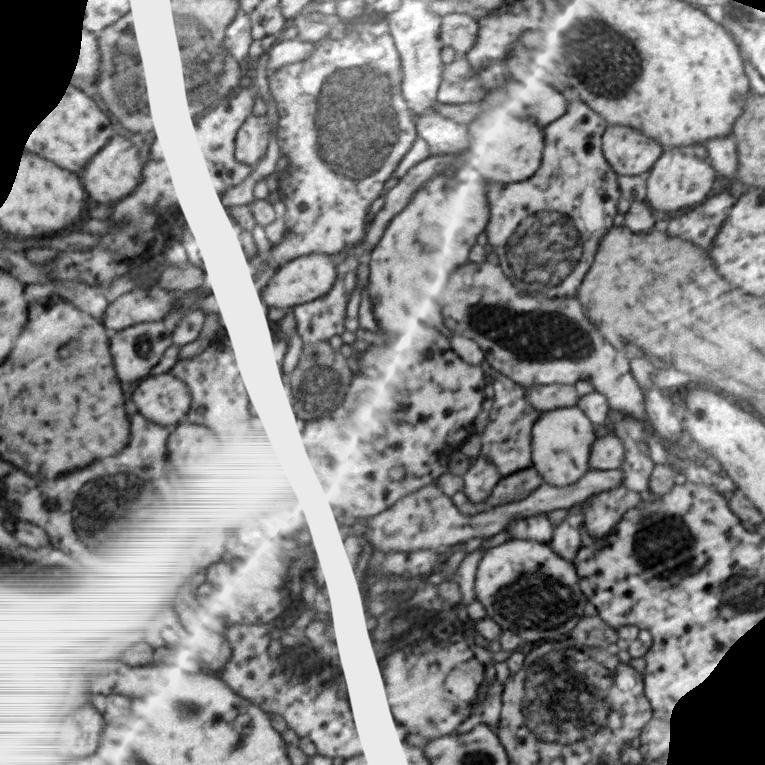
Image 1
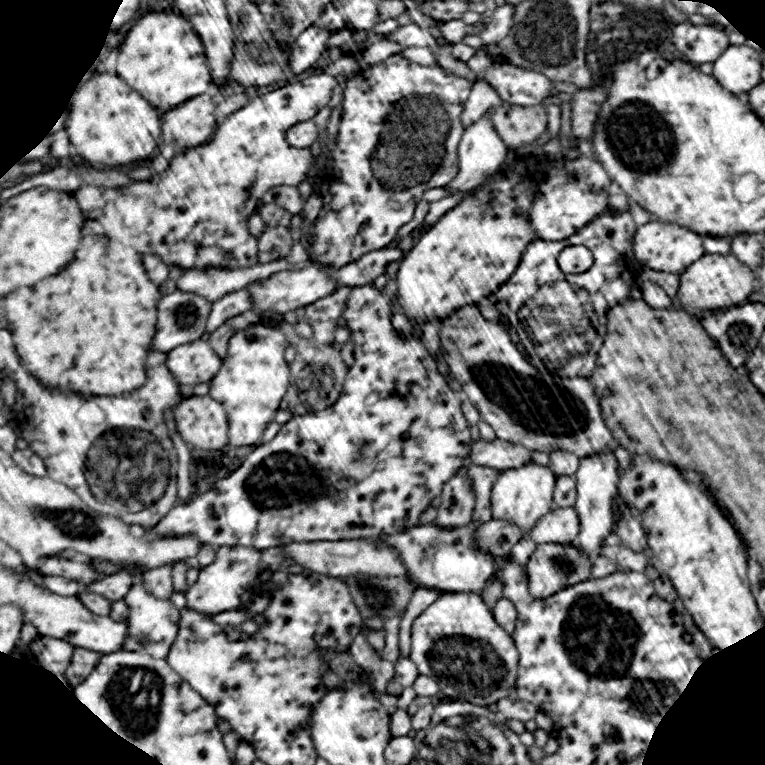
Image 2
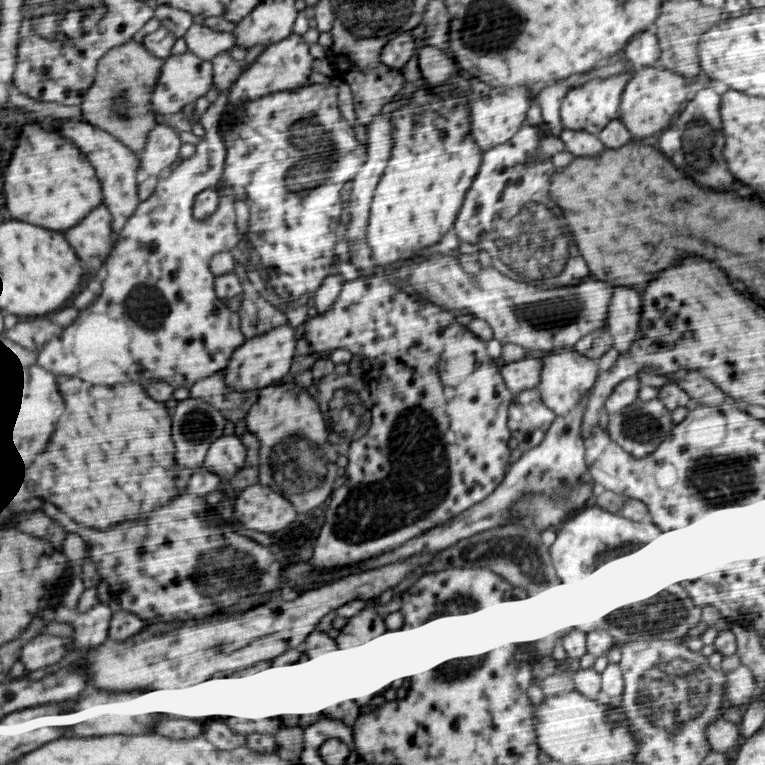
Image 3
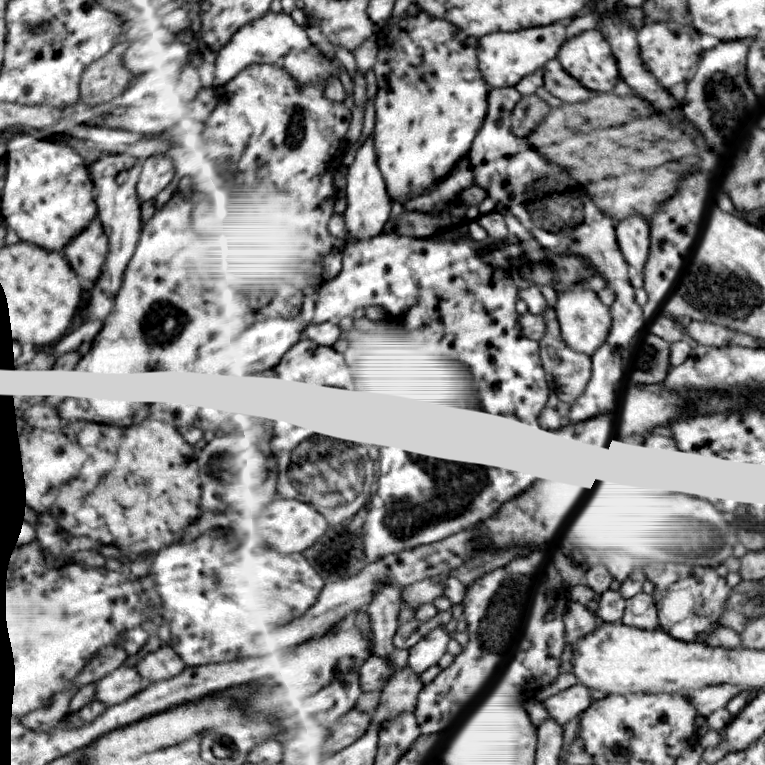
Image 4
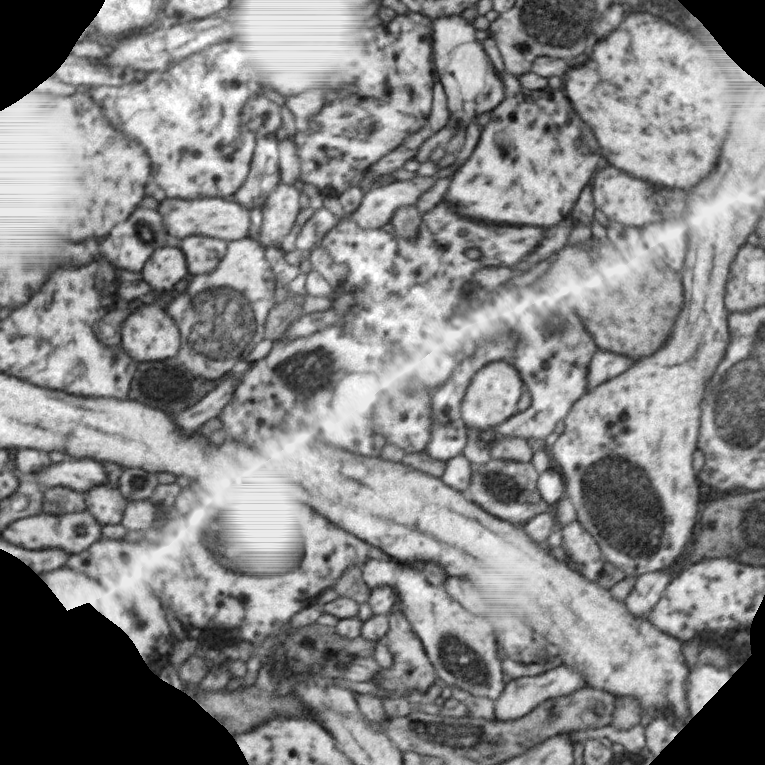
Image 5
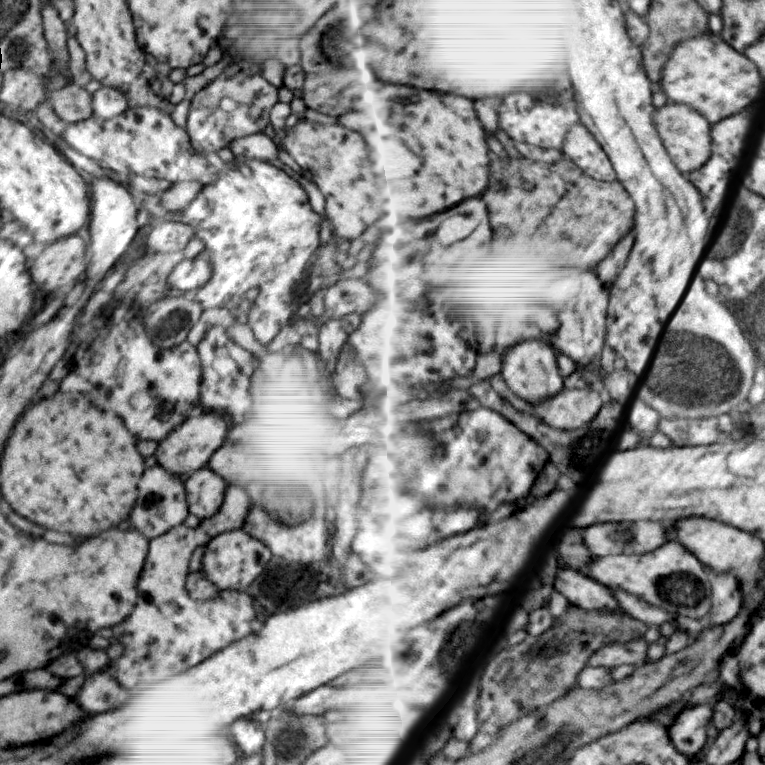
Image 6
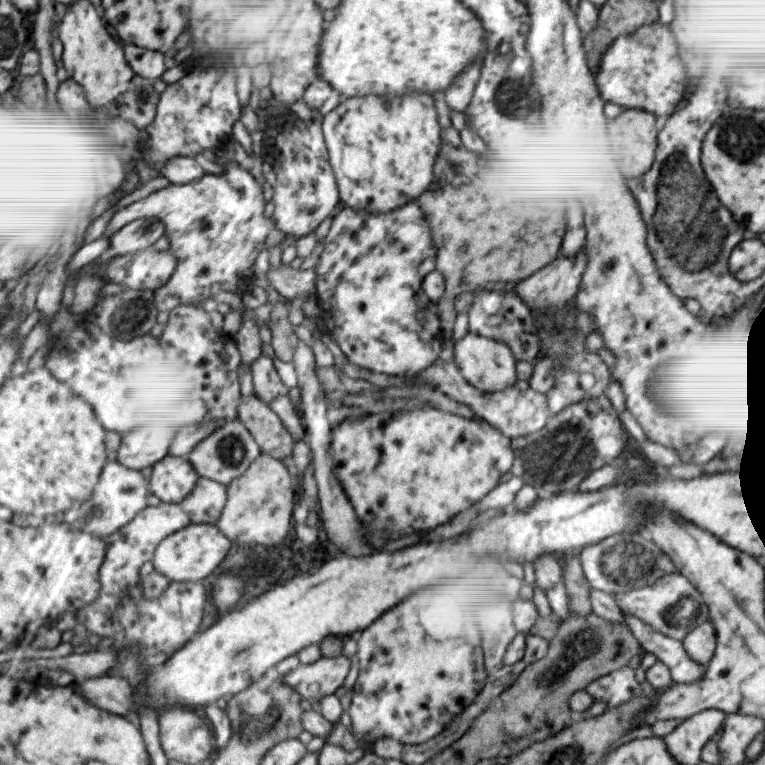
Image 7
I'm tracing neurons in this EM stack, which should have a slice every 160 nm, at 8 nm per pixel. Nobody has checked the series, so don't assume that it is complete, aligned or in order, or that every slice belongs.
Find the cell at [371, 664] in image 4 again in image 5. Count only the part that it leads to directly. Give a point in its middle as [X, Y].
[106, 505]

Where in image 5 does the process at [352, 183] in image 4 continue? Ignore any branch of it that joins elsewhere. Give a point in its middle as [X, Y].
[378, 208]

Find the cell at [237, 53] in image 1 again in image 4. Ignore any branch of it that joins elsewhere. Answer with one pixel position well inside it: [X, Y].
[158, 173]

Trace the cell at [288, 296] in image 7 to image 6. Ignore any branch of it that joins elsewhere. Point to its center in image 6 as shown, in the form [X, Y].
[351, 295]

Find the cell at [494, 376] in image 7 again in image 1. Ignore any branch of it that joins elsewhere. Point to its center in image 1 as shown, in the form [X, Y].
[564, 440]

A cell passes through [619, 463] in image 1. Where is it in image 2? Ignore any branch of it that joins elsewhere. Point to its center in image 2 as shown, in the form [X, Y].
[563, 527]

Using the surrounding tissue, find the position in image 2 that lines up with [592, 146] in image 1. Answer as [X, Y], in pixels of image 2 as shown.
[625, 232]

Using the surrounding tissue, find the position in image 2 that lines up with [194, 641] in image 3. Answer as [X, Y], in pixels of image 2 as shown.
[64, 511]

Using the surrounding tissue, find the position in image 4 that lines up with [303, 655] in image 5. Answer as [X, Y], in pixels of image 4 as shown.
[599, 641]

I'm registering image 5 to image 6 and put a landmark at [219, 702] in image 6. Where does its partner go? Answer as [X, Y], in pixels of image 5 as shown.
[37, 429]

